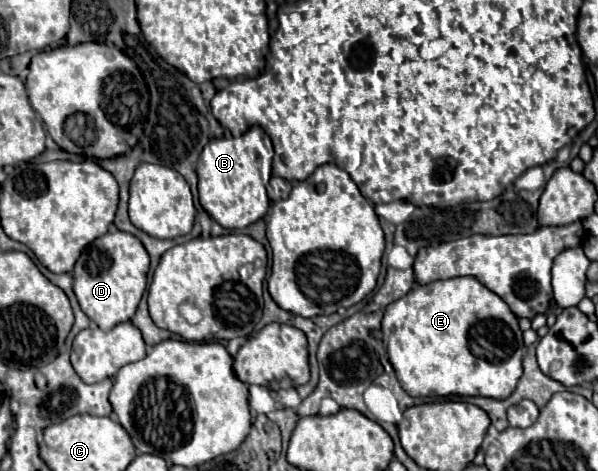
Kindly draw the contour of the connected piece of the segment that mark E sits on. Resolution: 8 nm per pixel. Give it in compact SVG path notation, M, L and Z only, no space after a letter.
M472 276L436 280L426 286L416 284L406 296L386 308L381 332L383 342L388 342L386 350L394 372L410 396L486 396L502 400L514 392L516 382L522 376L522 356L526 346L522 342L518 318L500 296Z

